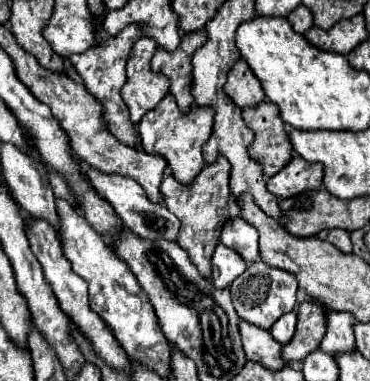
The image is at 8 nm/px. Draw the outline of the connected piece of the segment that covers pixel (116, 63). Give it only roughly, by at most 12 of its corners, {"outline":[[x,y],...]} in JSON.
{"outline":[[138,25],[70,57],[106,129],[140,149],[120,89]]}

